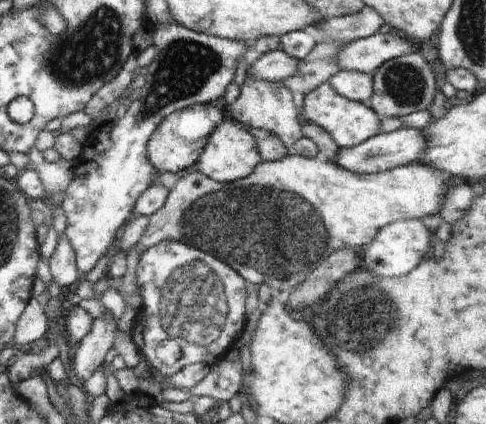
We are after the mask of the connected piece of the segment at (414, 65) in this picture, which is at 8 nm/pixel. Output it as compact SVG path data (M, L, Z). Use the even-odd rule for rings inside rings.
M420 52L390 59L373 72L373 95L368 106L381 118L398 117L428 109L436 94L436 76Z

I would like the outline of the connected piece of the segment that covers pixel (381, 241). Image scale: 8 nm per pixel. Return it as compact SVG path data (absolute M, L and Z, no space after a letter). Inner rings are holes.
M418 220L396 221L385 226L376 234L376 238L364 248L360 248L359 253L366 266L366 270L374 270L381 277L401 277L414 270L426 258L432 257L431 254L431 233L428 228Z

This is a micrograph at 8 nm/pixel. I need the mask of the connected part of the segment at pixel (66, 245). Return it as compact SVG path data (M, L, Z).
M62 233L58 236L54 253L49 258L49 271L56 284L70 286L79 280L75 252L69 238Z

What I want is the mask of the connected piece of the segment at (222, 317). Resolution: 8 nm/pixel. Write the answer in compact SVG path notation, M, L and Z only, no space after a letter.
M165 240L147 248L136 266L137 288L143 303L137 310L135 324L130 338L138 350L152 366L152 373L162 377L180 372L182 368L193 364L214 367L217 362L225 361L228 350L242 334L246 319L247 280L242 278L222 259L185 242Z

